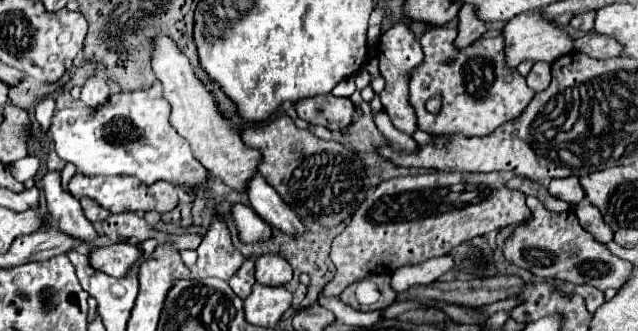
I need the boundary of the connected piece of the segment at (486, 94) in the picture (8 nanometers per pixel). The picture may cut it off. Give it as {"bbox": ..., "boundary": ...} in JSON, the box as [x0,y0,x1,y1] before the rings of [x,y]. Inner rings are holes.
{"bbox":[409,26,535,136],"boundary":[[[431,26],[421,36],[425,52],[423,62],[409,74],[409,98],[417,114],[419,130],[427,134],[463,134],[463,136],[487,136],[497,126],[519,118],[525,106],[533,100],[535,92],[527,86],[525,78],[517,70],[505,66],[505,40],[503,36],[481,38],[467,48],[453,46],[457,38],[457,26]],[[441,94],[441,114],[429,114],[425,100]]]}

